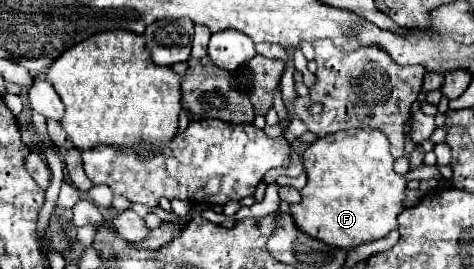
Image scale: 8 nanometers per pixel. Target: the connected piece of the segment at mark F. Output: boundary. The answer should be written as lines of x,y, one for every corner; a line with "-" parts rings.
354,129
354,131
336,131
334,135
326,135
308,145
302,153
304,169
308,175
306,187
300,191
302,201
290,205
290,215
294,225
330,247
338,249
354,249
362,243
376,241
386,237
392,229
398,227
398,213
402,211
402,197
406,191
406,179
394,173
394,157
388,151
388,139
382,131
370,129

